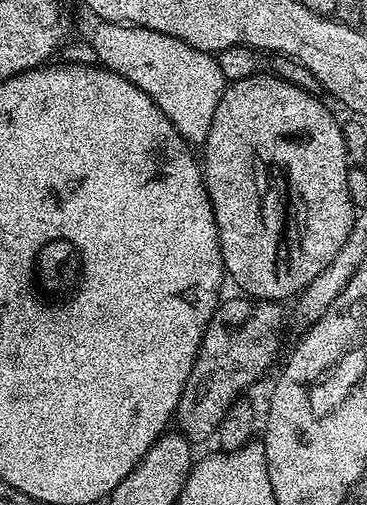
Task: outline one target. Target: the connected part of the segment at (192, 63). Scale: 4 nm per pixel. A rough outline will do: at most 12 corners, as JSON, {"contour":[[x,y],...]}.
{"contour":[[97,22],[99,64],[205,142],[228,84],[217,58],[151,28]]}

